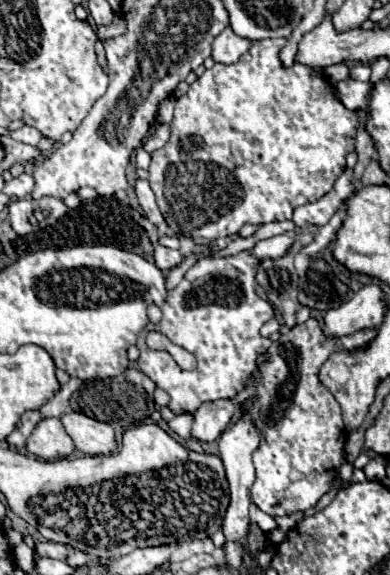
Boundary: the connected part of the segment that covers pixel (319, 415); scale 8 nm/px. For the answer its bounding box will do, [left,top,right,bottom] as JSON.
[248,319,346,517]

